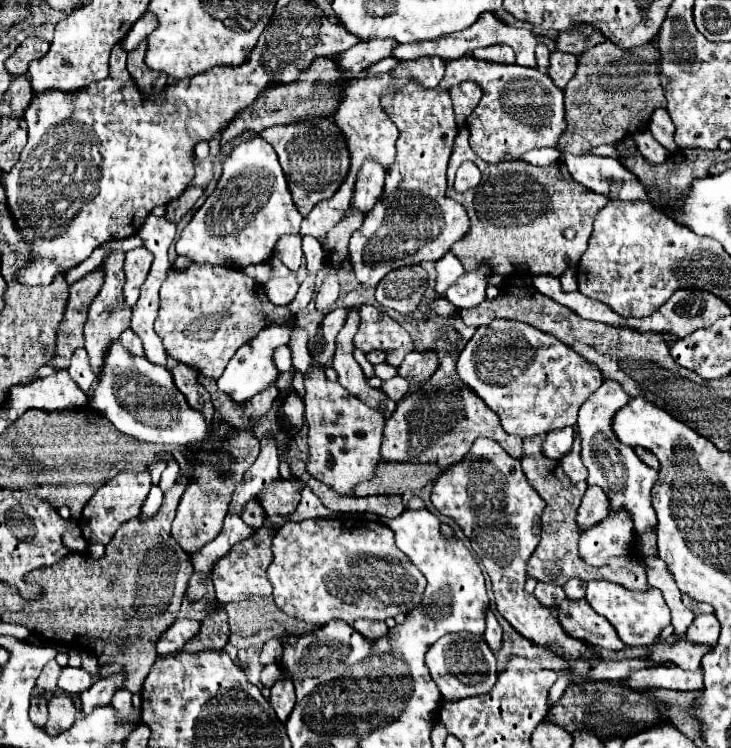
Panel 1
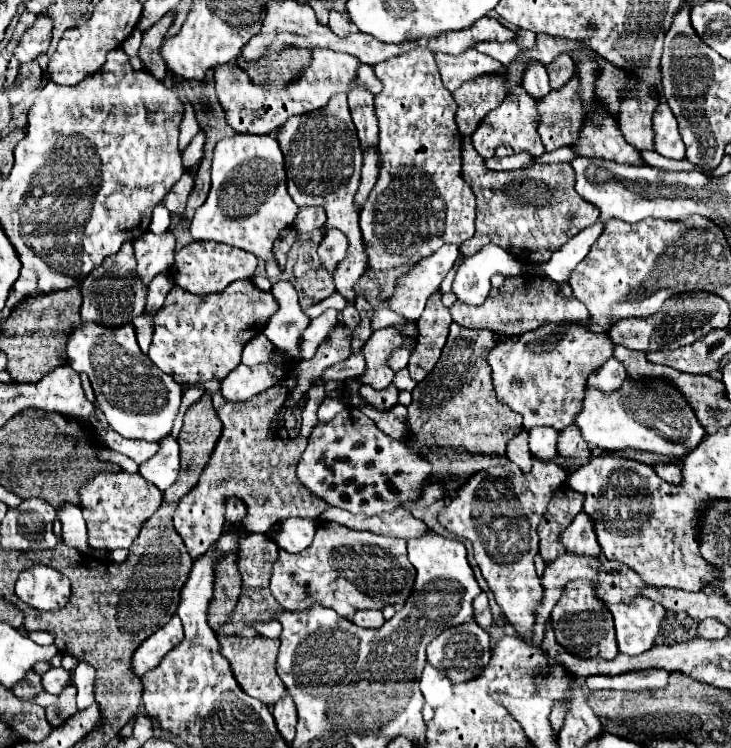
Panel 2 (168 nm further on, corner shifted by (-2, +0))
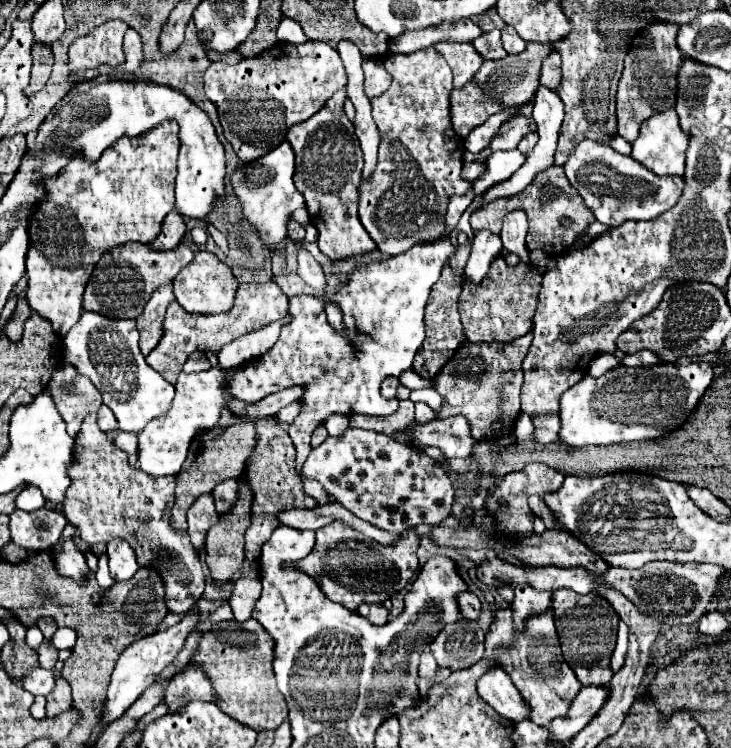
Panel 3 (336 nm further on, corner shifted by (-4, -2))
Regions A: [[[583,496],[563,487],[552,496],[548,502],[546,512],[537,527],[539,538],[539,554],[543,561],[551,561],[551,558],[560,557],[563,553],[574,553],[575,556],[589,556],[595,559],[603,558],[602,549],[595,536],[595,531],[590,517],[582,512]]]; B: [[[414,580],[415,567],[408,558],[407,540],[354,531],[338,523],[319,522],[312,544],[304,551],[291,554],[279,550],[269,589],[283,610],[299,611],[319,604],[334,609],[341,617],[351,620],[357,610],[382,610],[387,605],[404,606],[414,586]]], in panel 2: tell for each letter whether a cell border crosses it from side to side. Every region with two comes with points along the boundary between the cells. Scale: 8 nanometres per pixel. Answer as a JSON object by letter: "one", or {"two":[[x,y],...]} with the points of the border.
{"A":{"two":[[581,512],[558,534],[558,542],[565,551]]},"B":"one"}

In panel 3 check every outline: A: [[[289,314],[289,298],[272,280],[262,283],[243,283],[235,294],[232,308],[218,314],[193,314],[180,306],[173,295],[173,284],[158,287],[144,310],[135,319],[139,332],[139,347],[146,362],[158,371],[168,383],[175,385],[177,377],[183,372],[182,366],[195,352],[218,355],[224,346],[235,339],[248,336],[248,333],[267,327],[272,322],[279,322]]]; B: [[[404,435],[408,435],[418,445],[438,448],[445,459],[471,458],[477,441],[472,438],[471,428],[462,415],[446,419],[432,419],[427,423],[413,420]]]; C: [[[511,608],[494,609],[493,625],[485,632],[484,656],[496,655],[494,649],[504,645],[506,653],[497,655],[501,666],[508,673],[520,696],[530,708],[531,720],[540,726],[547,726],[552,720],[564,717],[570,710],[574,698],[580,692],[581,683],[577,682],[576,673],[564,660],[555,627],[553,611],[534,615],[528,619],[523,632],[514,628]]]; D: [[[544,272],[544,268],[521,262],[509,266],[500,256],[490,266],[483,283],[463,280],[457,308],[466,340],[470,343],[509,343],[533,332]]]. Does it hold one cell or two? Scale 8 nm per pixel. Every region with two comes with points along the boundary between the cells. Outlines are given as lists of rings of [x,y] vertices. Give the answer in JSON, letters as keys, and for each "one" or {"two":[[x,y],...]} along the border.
{"A":{"two":[[174,300],[166,307],[162,319],[162,334],[159,341],[145,356]]},"B":"one","C":"one","D":"one"}

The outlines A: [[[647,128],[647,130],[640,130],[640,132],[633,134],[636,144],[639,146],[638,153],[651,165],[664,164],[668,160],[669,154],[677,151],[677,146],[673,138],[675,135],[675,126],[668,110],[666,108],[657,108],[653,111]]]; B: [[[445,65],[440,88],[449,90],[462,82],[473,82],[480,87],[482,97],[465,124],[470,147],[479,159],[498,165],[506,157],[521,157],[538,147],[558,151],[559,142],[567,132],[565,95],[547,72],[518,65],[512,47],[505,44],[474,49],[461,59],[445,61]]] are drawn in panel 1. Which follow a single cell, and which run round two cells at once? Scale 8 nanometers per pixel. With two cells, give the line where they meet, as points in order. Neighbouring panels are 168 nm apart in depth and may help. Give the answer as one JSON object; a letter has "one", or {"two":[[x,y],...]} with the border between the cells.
{"A":{"two":[[648,129],[667,148],[669,153]]},"B":{"two":[[469,55],[471,54],[476,59],[514,63]]}}

